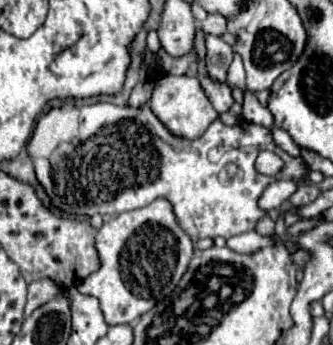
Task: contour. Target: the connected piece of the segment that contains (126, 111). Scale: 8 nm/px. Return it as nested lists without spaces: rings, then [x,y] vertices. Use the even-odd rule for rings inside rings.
[[[98,102],[94,106],[82,106],[78,118],[78,138],[68,144],[54,144],[52,134],[38,134],[38,138],[30,138],[28,152],[36,166],[36,178],[42,184],[44,192],[50,198],[50,204],[70,216],[94,216],[98,214],[120,214],[128,210],[142,208],[150,204],[154,198],[168,198],[174,206],[174,214],[178,224],[186,230],[186,234],[196,242],[200,238],[232,238],[236,234],[254,230],[256,222],[266,216],[264,210],[258,208],[258,198],[264,188],[278,180],[302,180],[308,172],[302,158],[288,156],[282,148],[278,148],[272,140],[268,128],[260,124],[236,124],[224,126],[220,120],[214,120],[210,128],[198,140],[184,140],[170,134],[162,122],[152,114],[150,106],[144,104],[140,108],[132,106],[114,106],[110,102]],[[250,146],[250,152],[242,148]],[[260,150],[272,150],[284,160],[284,168],[276,176],[264,176],[256,172],[254,160]]]

